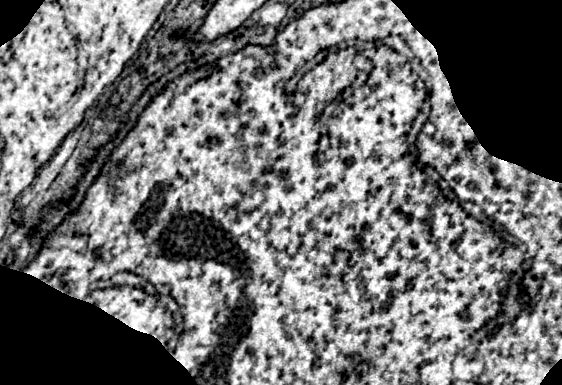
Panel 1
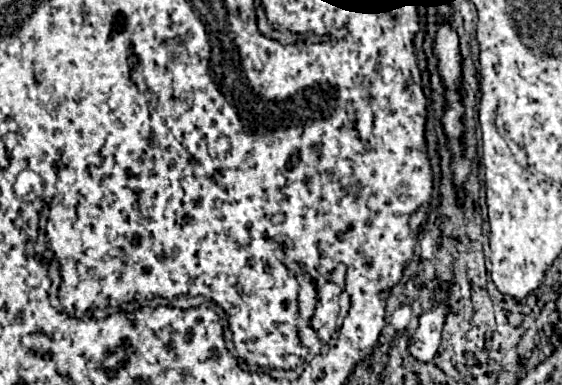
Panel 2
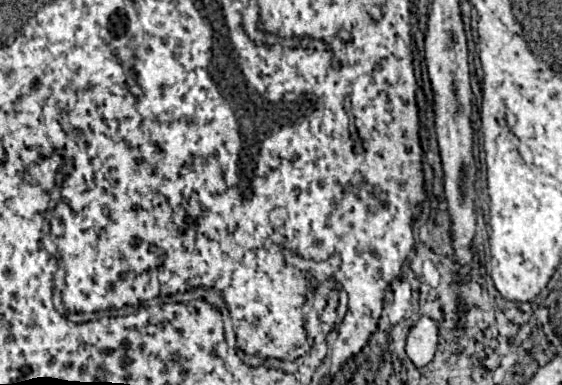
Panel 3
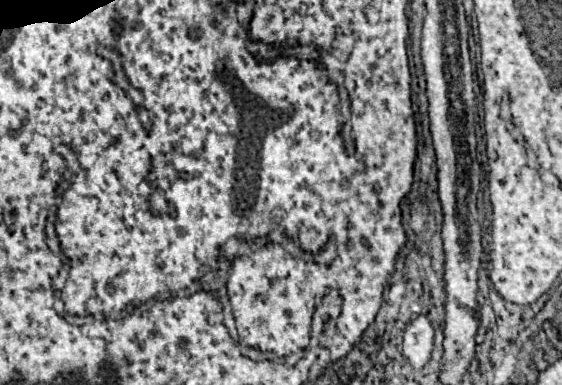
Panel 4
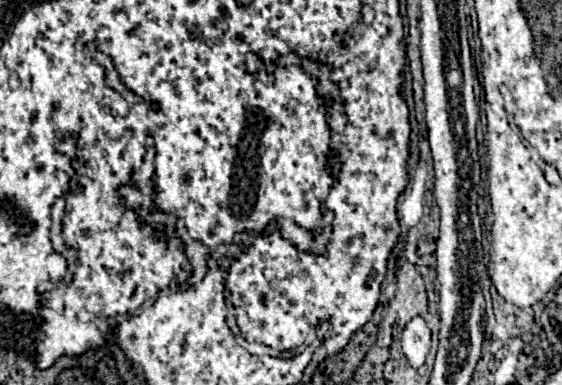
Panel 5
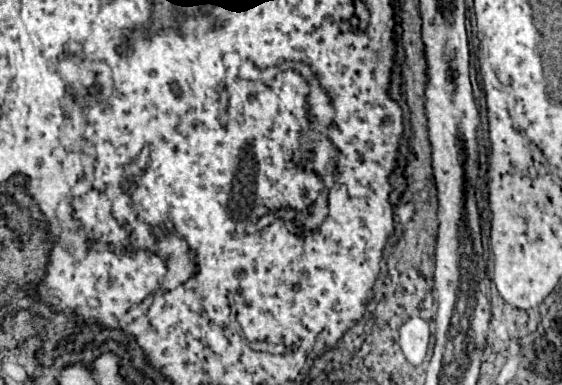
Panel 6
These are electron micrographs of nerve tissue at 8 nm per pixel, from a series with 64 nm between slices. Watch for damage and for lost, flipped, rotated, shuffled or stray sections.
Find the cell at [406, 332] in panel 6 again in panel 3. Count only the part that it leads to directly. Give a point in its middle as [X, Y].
[422, 341]

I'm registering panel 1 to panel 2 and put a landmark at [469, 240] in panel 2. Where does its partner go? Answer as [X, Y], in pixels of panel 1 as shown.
[171, 33]

